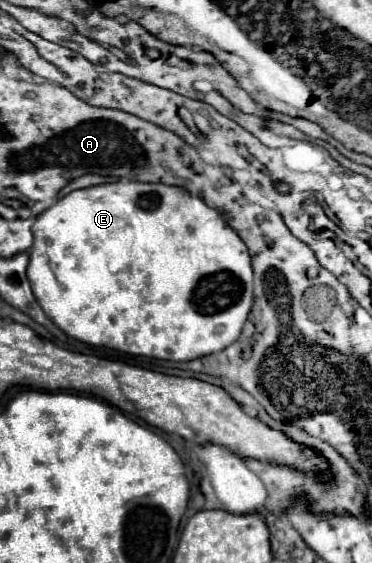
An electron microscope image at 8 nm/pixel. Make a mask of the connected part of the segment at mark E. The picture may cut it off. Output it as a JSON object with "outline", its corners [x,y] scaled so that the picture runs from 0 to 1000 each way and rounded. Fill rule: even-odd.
{"outline":[[[285,325],[258,329],[237,336],[210,336],[183,343],[177,350],[156,353],[134,371],[108,378],[91,396],[91,435],[81,442],[81,467],[75,467],[75,496],[91,517],[97,535],[108,538],[113,552],[194,602],[210,602],[237,613],[258,616],[290,616],[349,631],[387,631],[414,638],[452,638],[452,641],[516,641],[543,631],[586,627],[624,613],[677,545],[677,474],[672,474],[672,453],[656,435],[656,428],[597,393],[591,378],[581,371],[565,371],[543,353],[511,350],[511,343],[489,343],[478,332],[425,329],[425,325]]]}

